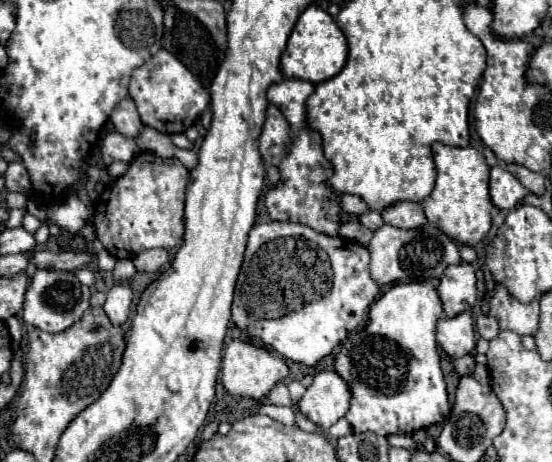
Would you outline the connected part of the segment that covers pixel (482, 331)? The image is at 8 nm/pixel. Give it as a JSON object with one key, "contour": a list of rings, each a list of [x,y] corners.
{"contour":[[[479,315],[477,317],[477,333],[479,333],[479,337],[491,341],[499,333],[499,323],[491,315]]]}

